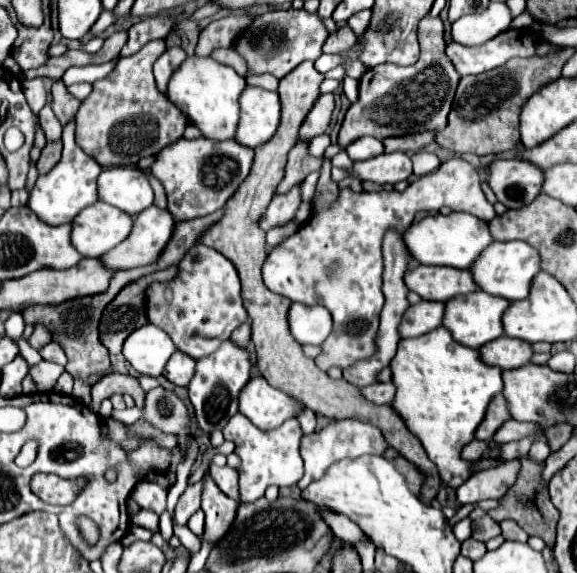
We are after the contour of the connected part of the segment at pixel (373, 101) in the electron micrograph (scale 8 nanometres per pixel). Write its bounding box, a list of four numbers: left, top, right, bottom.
[338,16,458,150]

